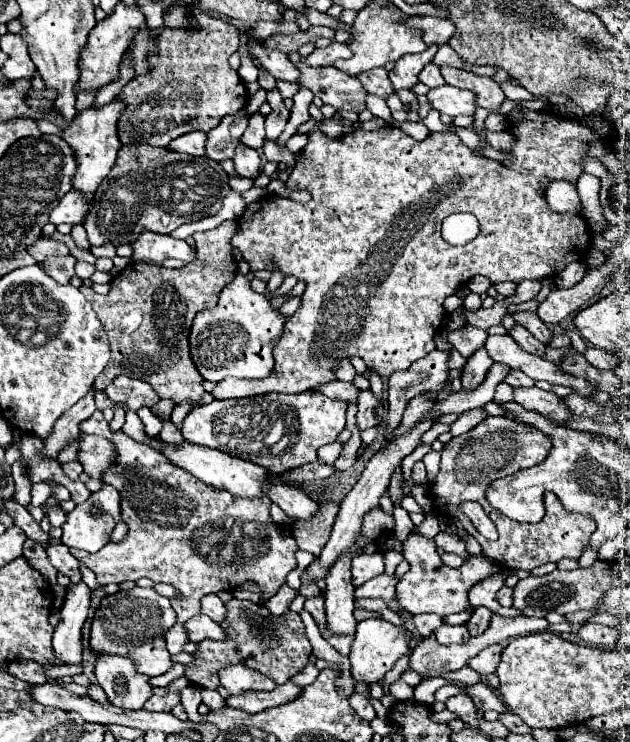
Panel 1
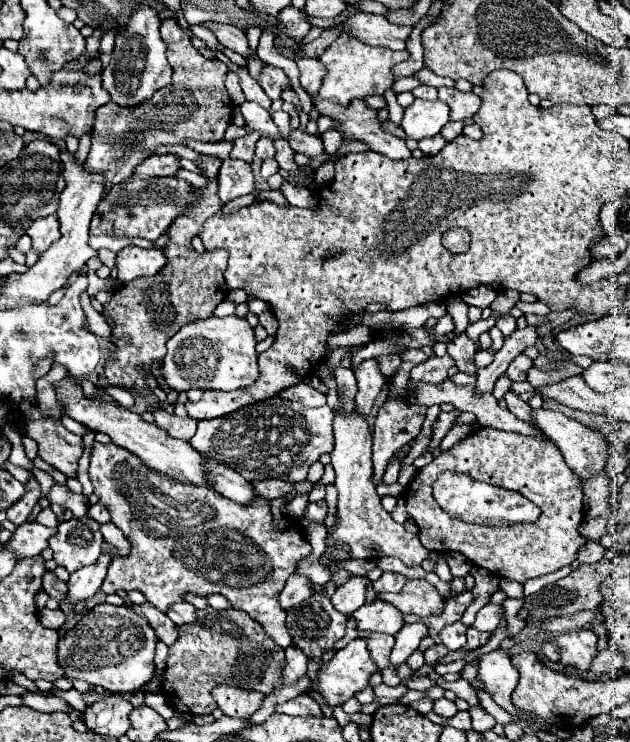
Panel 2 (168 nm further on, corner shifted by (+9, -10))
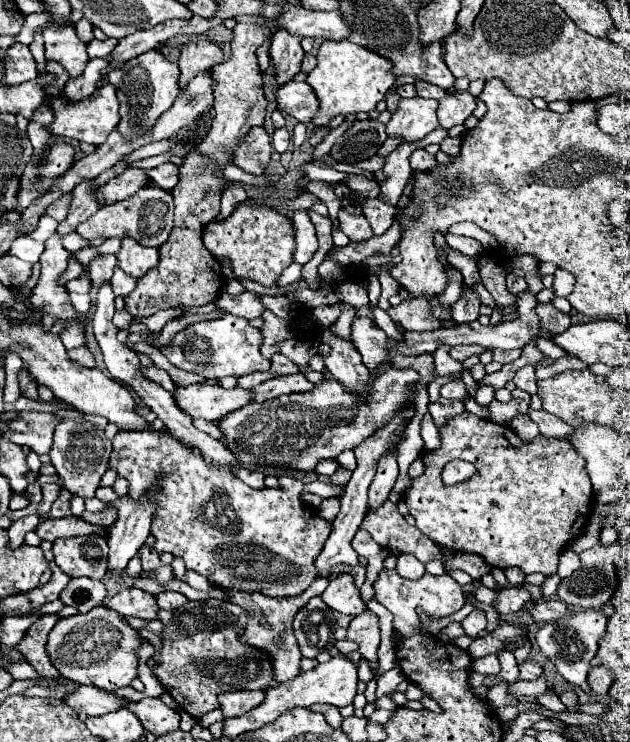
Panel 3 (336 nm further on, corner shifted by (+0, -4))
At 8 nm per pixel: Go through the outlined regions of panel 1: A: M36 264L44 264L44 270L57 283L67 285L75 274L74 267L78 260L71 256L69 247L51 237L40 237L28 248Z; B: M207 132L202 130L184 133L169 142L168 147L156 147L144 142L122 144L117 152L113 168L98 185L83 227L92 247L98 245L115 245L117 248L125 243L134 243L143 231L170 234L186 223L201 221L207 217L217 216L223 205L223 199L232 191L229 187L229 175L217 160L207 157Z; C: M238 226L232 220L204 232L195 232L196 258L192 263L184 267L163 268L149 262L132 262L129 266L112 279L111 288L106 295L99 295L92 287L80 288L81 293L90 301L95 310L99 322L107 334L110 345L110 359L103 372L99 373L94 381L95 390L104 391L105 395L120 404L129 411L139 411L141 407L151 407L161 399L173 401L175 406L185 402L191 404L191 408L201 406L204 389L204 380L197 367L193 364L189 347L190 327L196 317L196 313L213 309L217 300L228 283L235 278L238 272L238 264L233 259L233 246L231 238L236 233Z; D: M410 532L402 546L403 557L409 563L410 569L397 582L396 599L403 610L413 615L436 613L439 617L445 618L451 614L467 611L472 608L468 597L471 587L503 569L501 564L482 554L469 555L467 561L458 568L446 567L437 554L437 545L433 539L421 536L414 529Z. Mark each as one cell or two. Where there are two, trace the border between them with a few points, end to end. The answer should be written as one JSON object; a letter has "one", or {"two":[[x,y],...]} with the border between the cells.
{"A":{"two":[[70,256],[52,256],[44,264]]},"B":{"two":[[167,148],[173,151],[184,152],[188,155],[199,156],[206,154]]},"C":{"two":[[104,390],[119,374],[127,374],[144,380],[160,398]]},"D":"one"}

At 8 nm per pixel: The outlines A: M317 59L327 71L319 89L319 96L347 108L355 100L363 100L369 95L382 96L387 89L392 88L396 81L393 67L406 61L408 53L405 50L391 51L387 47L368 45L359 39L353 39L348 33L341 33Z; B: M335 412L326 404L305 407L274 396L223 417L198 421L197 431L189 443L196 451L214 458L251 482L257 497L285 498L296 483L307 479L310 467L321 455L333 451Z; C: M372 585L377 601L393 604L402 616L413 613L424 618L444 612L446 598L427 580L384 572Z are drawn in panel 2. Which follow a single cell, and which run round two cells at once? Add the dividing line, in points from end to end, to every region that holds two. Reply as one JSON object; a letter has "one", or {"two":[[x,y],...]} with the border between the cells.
{"A":"one","B":{"two":[[250,481],[263,478],[280,478],[294,484]]},"C":{"two":[[407,579],[397,592],[377,594]]}}

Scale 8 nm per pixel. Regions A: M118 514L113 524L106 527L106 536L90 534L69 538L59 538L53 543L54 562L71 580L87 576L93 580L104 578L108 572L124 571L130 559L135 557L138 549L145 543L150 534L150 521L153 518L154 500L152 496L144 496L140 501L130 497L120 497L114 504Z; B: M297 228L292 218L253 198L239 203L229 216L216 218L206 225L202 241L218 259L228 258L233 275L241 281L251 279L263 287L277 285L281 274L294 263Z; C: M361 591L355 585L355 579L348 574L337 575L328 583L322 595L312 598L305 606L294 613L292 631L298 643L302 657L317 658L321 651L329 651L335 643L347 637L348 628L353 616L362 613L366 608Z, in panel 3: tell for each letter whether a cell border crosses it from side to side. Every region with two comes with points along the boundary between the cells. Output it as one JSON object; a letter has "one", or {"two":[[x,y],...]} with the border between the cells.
{"A":{"two":[[106,536],[107,552],[105,554],[105,567],[107,572]]},"B":"one","C":{"two":[[322,595],[321,597],[331,608],[352,616]]}}

